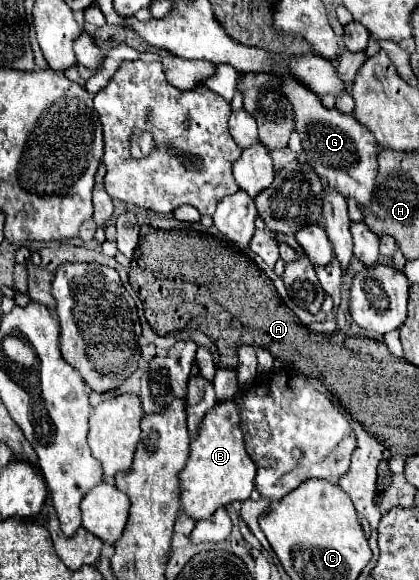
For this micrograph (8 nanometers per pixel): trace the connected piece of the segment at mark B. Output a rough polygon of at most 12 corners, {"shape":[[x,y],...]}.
{"shape":[[236,401],[210,409],[180,473],[182,511],[246,501],[256,463]]}

